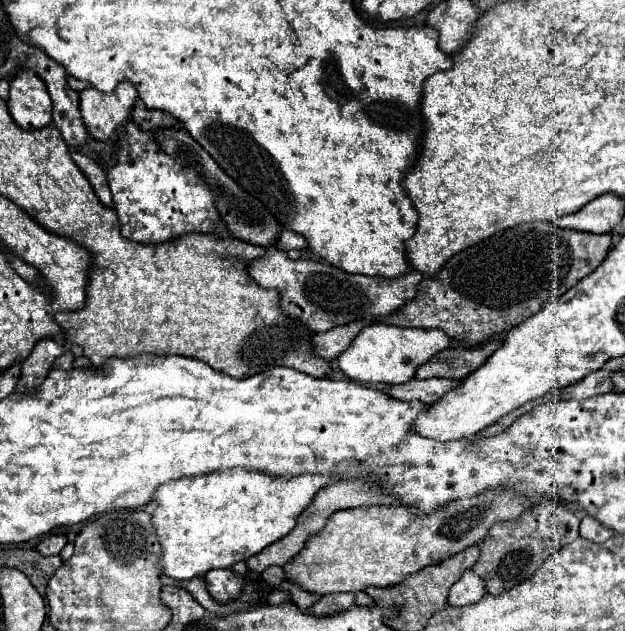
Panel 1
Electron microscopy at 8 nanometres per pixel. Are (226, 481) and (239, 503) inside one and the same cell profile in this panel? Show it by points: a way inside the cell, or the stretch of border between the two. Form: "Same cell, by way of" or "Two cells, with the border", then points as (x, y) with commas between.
Same cell, by way of (240, 502)

